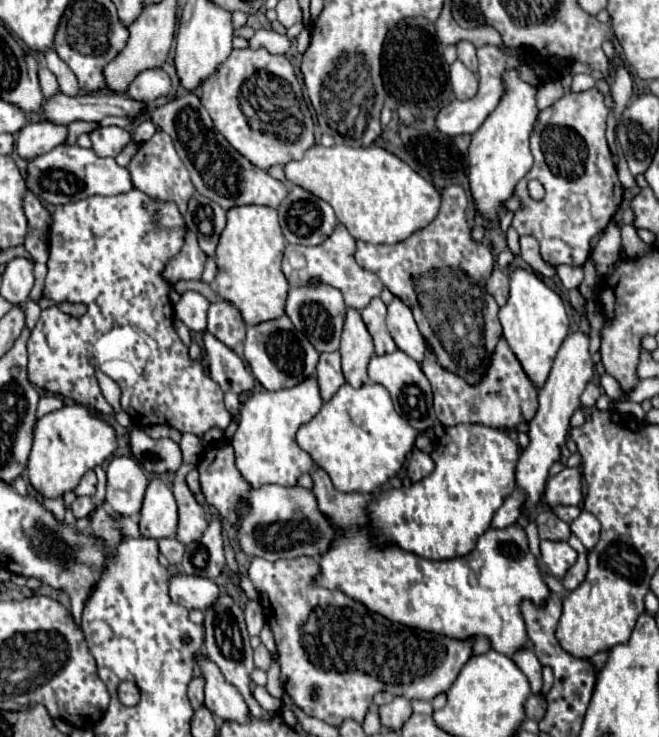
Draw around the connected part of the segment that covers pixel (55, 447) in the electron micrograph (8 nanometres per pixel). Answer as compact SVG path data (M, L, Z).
M78 404L64 406L64 408L56 410L56 412L50 412L50 414L42 416L38 420L38 424L36 424L34 444L32 444L30 462L28 462L28 478L30 478L30 484L34 486L34 490L42 498L62 498L66 492L72 492L80 484L84 472L94 470L108 456L112 456L114 450L116 450L116 434L114 434L114 428L112 426L108 426L98 416L92 416L86 406L78 406Z

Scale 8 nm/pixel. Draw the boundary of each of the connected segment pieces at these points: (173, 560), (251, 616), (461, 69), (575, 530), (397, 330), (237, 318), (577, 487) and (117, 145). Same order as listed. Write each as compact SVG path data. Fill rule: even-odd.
M160 538L158 546L160 546L160 552L168 558L170 564L180 564L180 558L184 554L182 542L178 542L176 538Z
M248 600L244 606L244 616L246 616L246 626L250 636L258 636L262 626L264 626L264 612L262 606L256 600Z
M460 60L450 66L450 82L458 100L468 100L478 92L478 76L470 72Z
M582 510L582 514L570 524L572 528L572 534L578 536L578 540L588 548L592 550L600 538L600 522L596 520L596 516L592 516L590 512Z
M394 298L388 304L386 322L388 322L388 330L390 330L396 346L402 352L406 352L408 356L412 356L416 362L422 362L424 350L426 350L426 340L418 330L412 310L400 298Z
M218 300L218 302L210 304L208 330L216 338L220 338L226 346L234 348L236 344L244 342L246 322L234 304L230 304L226 300Z
M564 468L560 474L552 476L546 484L544 502L550 508L556 506L578 506L582 500L582 478L578 468Z
M118 126L98 128L90 134L92 150L96 156L118 156L118 152L132 140L132 134Z

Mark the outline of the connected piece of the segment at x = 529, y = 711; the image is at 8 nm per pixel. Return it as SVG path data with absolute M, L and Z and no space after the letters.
M532 694L526 704L524 704L524 710L526 710L526 716L530 720L540 720L544 716L544 710L546 710L546 700L542 694Z

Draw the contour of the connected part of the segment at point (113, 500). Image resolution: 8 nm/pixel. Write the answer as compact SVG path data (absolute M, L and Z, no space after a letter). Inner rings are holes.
M120 456L108 464L106 476L106 502L114 508L114 512L120 516L138 514L148 486L148 478L142 468L132 458Z

